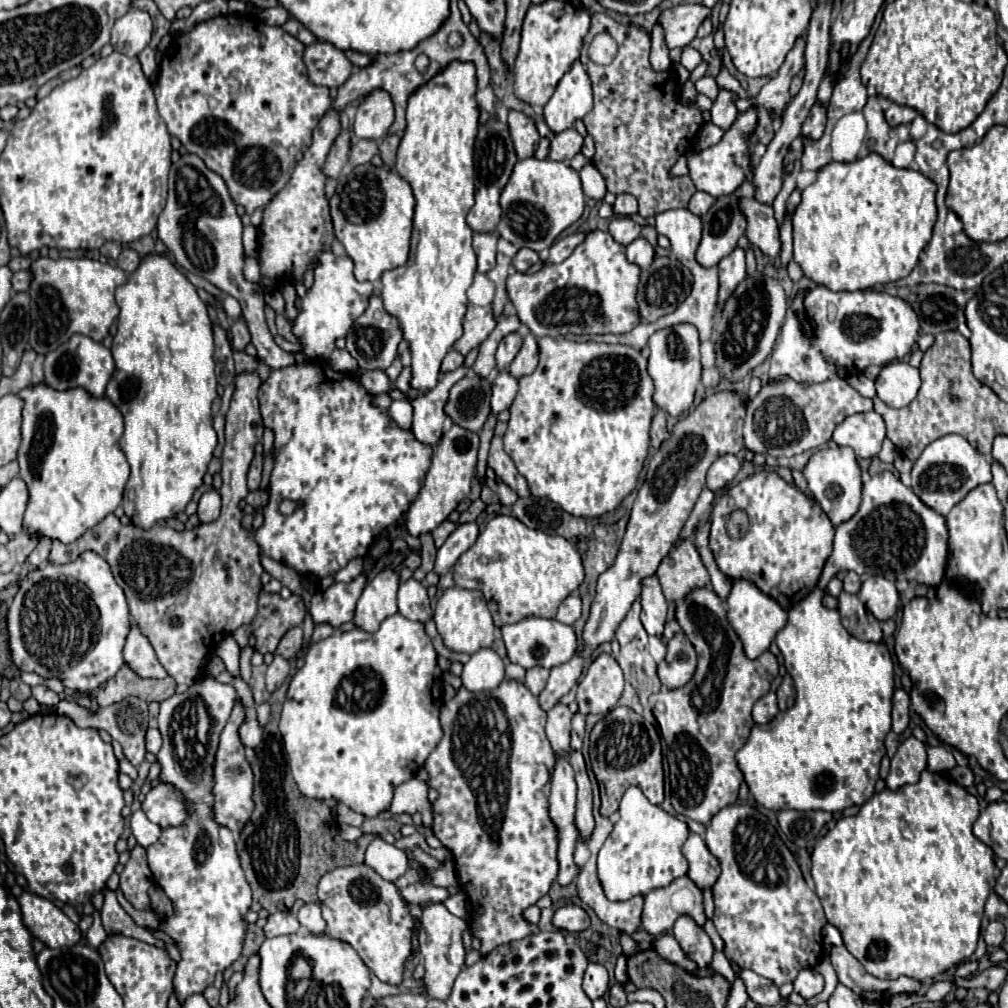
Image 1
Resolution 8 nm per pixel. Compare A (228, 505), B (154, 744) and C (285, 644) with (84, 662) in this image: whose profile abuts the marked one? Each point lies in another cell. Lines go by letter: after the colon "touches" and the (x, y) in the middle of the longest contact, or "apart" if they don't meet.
A: touches (110, 570)
B: apart
C: apart

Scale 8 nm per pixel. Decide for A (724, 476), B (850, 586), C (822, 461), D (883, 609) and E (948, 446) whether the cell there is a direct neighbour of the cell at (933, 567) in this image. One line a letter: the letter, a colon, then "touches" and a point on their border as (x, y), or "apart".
A: apart
B: touches (852, 571)
C: touches (857, 508)
D: touches (882, 575)
E: touches (924, 503)

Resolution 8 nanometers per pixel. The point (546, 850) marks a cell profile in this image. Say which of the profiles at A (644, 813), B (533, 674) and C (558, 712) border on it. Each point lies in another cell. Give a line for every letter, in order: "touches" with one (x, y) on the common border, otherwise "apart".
A: apart
B: touches (529, 689)
C: touches (547, 736)

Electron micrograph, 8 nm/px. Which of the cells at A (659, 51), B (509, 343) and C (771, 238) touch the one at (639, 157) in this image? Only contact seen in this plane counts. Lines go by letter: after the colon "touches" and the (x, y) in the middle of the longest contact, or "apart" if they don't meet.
A: touches (649, 59)
B: apart
C: apart

